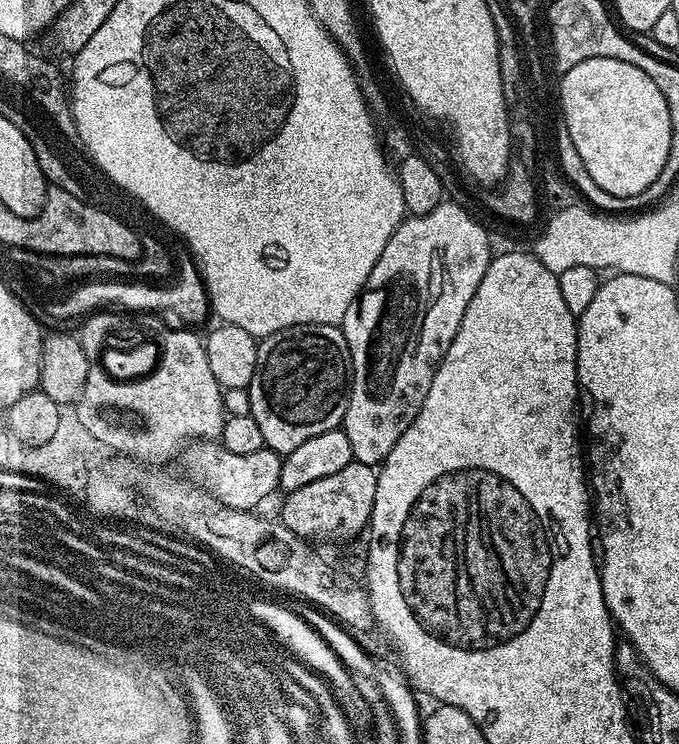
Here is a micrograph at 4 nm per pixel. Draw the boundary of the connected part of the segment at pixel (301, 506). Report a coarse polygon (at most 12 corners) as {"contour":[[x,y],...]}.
{"contour":[[355,462],[283,498],[294,535],[369,527],[377,469]]}

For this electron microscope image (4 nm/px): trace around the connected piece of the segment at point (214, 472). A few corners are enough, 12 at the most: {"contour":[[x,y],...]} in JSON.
{"contour":[[200,442],[190,464],[219,503],[259,509],[284,462],[268,448],[230,454]]}

